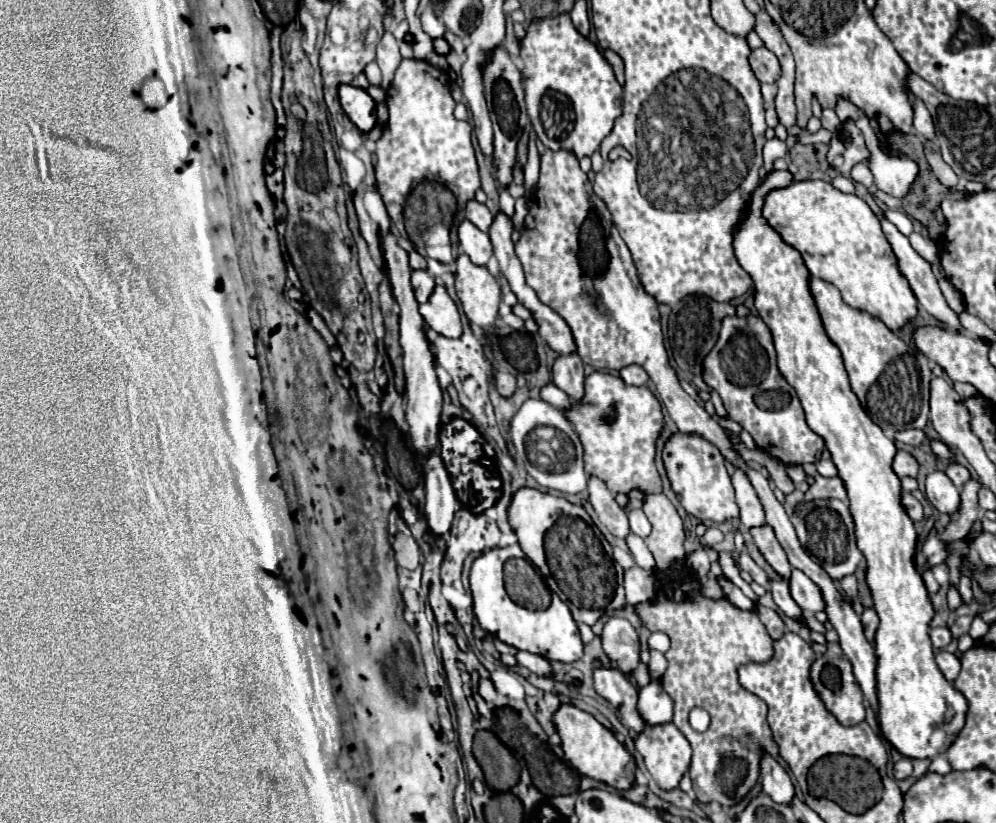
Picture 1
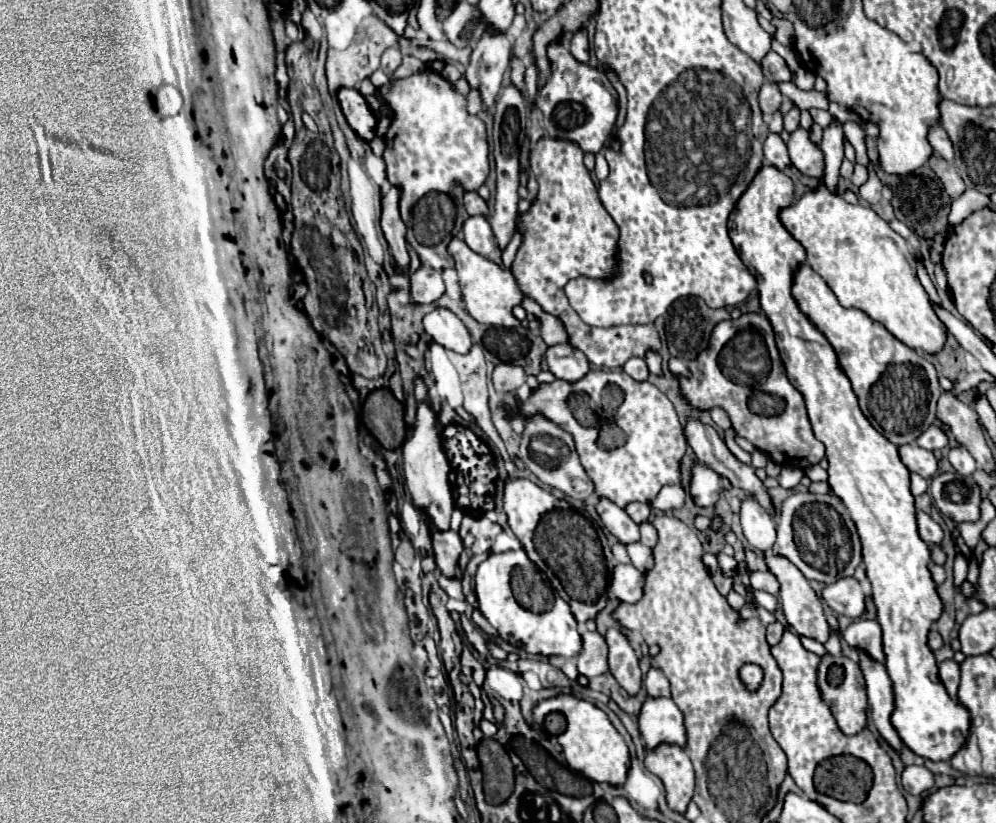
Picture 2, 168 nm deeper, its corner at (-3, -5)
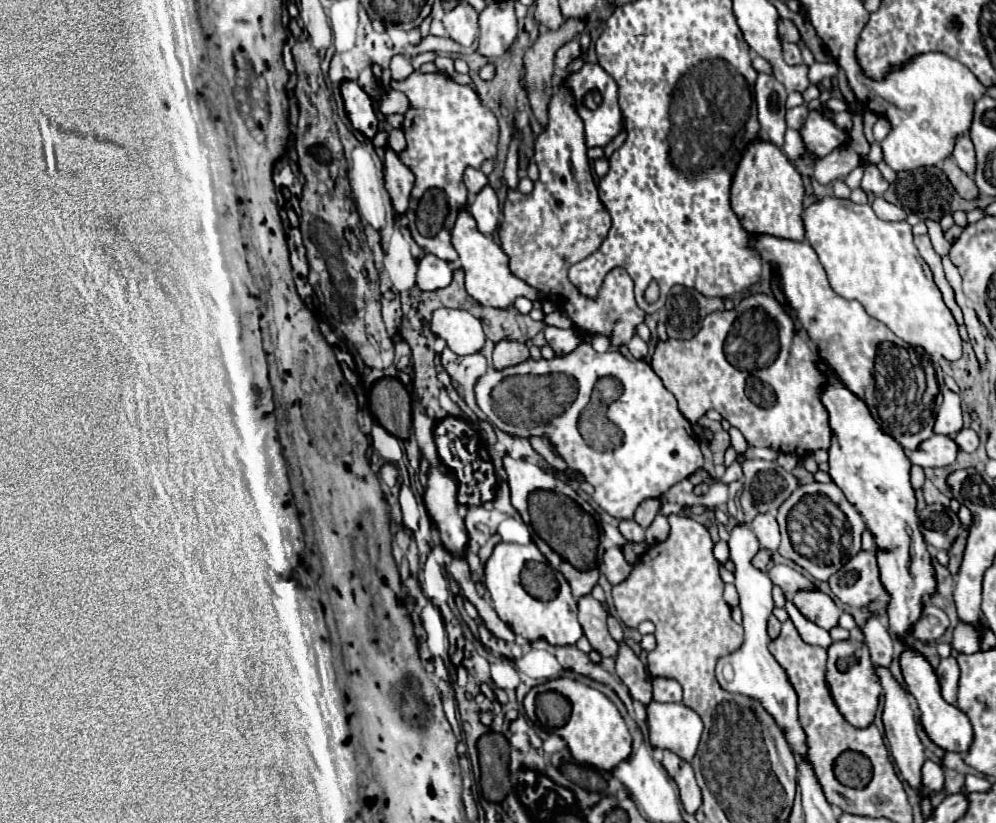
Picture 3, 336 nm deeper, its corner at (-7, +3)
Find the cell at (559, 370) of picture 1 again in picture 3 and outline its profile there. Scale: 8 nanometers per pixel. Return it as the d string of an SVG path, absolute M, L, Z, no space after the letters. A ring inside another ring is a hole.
M545 326L545 338L547 338L547 344L555 350L555 354L569 354L581 342L575 330L563 330L555 326Z

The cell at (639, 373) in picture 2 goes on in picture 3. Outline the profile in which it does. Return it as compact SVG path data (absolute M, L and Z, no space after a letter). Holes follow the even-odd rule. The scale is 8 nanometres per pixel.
M633 334L633 338L627 342L627 348L635 358L645 358L647 356L647 344L637 334Z

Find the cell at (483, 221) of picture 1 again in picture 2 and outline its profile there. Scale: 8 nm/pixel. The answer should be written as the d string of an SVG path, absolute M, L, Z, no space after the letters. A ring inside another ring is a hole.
M477 192L465 194L465 208L469 216L487 216L487 204Z

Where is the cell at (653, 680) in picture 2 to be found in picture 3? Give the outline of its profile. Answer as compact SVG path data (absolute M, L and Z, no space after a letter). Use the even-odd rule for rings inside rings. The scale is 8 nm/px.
M655 678L653 680L653 700L657 702L681 702L681 686L669 678Z

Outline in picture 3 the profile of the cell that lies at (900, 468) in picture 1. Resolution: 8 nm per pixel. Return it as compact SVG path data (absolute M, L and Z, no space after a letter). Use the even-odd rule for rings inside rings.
M935 434L929 440L925 440L919 450L911 452L909 460L921 468L949 466L955 462L957 452L959 452L959 446L953 438L943 436L943 434Z

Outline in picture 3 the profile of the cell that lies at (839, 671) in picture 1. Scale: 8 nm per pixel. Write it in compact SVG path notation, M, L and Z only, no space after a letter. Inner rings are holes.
M857 640L833 642L827 648L827 654L829 654L829 658L827 658L827 684L831 688L831 694L833 694L833 700L839 708L839 712L855 728L867 728L875 718L875 712L879 706L879 696L881 696L879 676L875 674L875 664L871 662L867 644L857 642Z

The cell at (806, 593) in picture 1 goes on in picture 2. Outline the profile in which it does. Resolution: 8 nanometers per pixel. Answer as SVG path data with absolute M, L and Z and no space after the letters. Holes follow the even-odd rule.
M841 578L839 582L827 584L821 592L821 600L837 614L847 618L861 618L865 610L865 594L855 578Z

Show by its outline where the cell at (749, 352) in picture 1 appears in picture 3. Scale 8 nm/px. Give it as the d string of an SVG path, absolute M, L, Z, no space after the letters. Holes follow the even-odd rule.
M751 294L733 310L713 312L703 320L701 330L691 340L657 340L651 368L675 396L681 414L695 424L707 410L717 410L731 426L739 428L749 446L771 448L775 452L809 456L813 450L829 450L829 414L821 402L823 386L829 376L817 368L817 352L811 348L803 330L785 312L785 306L769 294Z

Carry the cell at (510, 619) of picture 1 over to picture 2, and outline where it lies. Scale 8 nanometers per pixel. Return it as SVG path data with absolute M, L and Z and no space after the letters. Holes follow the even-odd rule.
M515 552L492 553L485 562L479 564L474 578L474 591L481 614L489 620L489 624L499 632L499 636L505 642L519 650L541 656L575 658L581 652L581 636L577 632L577 620L571 614L569 604L563 598L555 598L555 606L547 612L533 614L529 610L523 610L515 602L509 586L511 570L515 568L515 564L517 564Z

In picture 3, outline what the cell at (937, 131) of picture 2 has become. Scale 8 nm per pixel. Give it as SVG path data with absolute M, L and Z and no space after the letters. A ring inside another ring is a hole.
M963 136L959 138L959 142L955 144L955 150L953 150L953 160L957 162L957 166L967 174L967 176L973 176L975 174L975 148L973 148L973 142L969 136Z

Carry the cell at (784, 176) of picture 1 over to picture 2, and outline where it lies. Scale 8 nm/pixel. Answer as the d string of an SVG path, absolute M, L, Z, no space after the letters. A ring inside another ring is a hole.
M763 166L729 216L729 236L741 262L747 266L747 270L755 276L759 284L759 302L767 320L775 330L775 340L787 378L803 394L813 432L817 440L825 444L827 460L829 460L829 468L827 468L829 486L835 496L843 498L843 504L849 510L849 516L853 518L857 532L861 536L863 564L867 570L867 578L873 586L871 596L877 606L877 620L883 628L885 666L893 682L893 694L895 694L895 710L891 714L891 724L897 730L903 744L913 754L935 762L949 760L957 750L965 746L971 718L969 718L969 710L947 694L937 672L935 656L927 644L927 634L931 626L939 620L943 604L937 596L935 582L927 568L929 546L927 542L921 540L917 530L913 494L909 490L909 470L899 460L897 446L891 444L883 434L879 434L871 426L871 422L863 416L857 404L857 396L851 390L851 382L843 372L833 346L819 332L819 328L801 312L797 300L791 294L793 278L799 266L805 262L805 248L783 228L783 224L779 222L779 210L793 202L793 188L795 188L793 180L787 174L775 170L775 166Z

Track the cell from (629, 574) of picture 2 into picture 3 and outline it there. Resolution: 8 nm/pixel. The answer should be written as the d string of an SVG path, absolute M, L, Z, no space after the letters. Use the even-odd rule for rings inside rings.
M607 548L601 556L601 568L605 570L605 576L611 584L619 584L623 580L627 580L627 576L631 574L631 564L625 562L623 554L619 548Z

